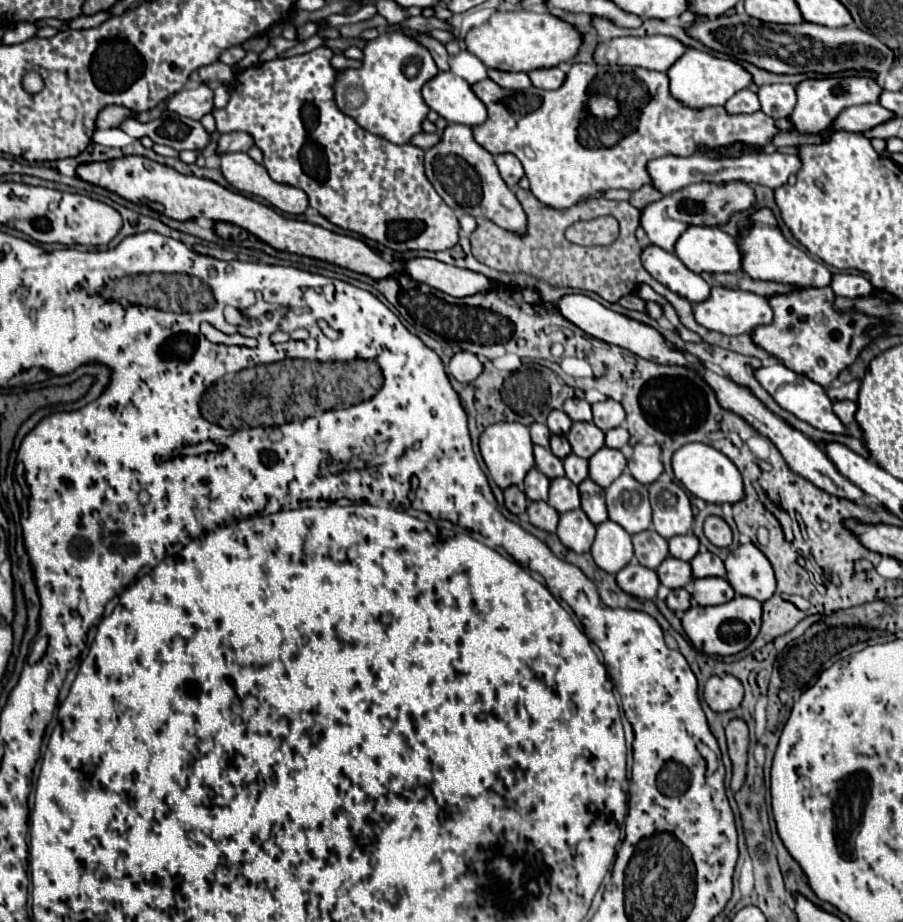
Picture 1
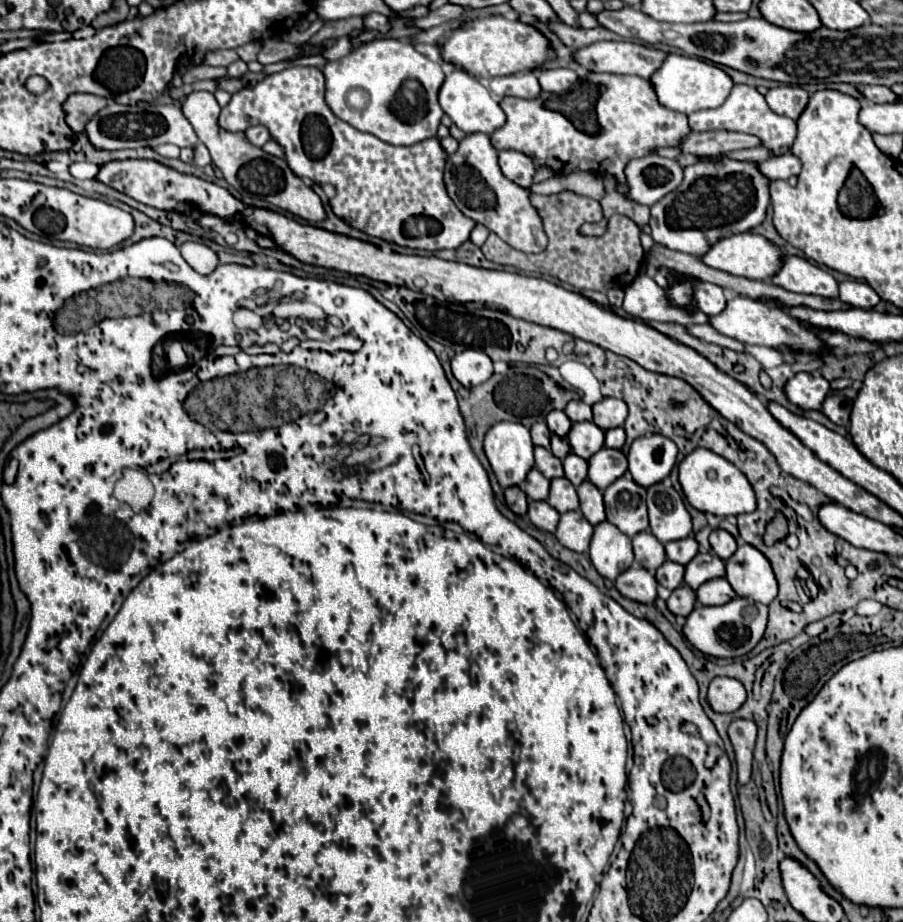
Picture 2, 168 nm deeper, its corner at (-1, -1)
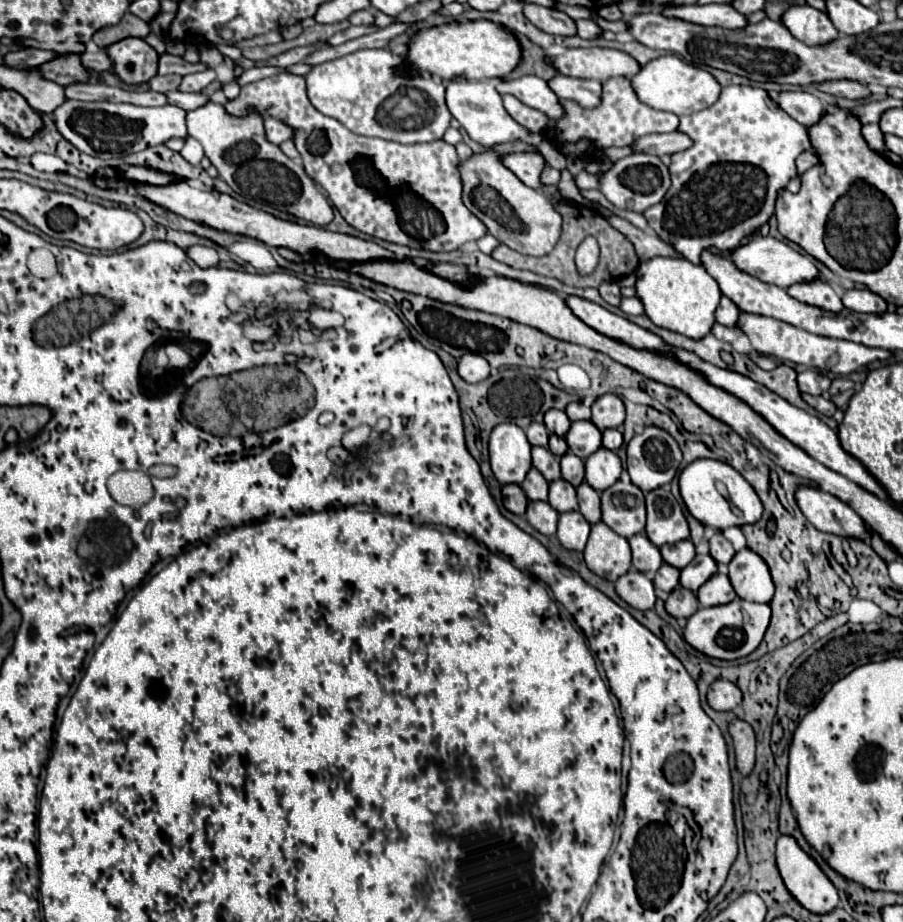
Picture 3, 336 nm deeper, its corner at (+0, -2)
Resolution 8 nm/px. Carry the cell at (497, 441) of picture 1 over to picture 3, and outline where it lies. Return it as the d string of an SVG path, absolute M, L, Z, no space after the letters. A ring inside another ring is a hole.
M513 423L497 425L489 437L489 461L501 485L521 485L531 469L531 443L525 431Z

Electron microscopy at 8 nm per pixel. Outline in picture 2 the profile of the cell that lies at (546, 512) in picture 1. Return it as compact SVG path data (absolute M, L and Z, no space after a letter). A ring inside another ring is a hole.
M530 500L528 502L528 518L536 528L540 528L544 532L554 532L558 526L560 514L548 502Z

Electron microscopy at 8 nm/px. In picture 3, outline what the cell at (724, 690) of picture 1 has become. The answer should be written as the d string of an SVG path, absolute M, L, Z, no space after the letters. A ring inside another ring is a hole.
M725 679L713 681L707 691L707 703L715 711L733 711L741 703L741 697L743 697L741 689Z

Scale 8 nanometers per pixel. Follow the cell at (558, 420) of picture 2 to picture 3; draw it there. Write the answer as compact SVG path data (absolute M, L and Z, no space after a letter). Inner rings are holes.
M551 409L545 413L545 427L549 429L549 433L555 433L559 437L565 437L565 433L569 431L571 427L571 421L567 419L565 411L559 411L559 409Z

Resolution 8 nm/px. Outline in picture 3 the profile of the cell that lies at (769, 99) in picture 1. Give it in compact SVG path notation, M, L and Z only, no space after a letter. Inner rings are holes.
M781 91L777 103L787 115L791 115L797 123L805 127L819 121L819 117L823 117L825 113L821 101L807 91Z

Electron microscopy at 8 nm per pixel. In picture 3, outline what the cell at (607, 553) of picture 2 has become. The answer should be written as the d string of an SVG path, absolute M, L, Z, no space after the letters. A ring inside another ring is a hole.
M603 521L591 527L591 537L583 555L587 567L607 581L617 581L631 567L631 549L627 539L619 537Z

